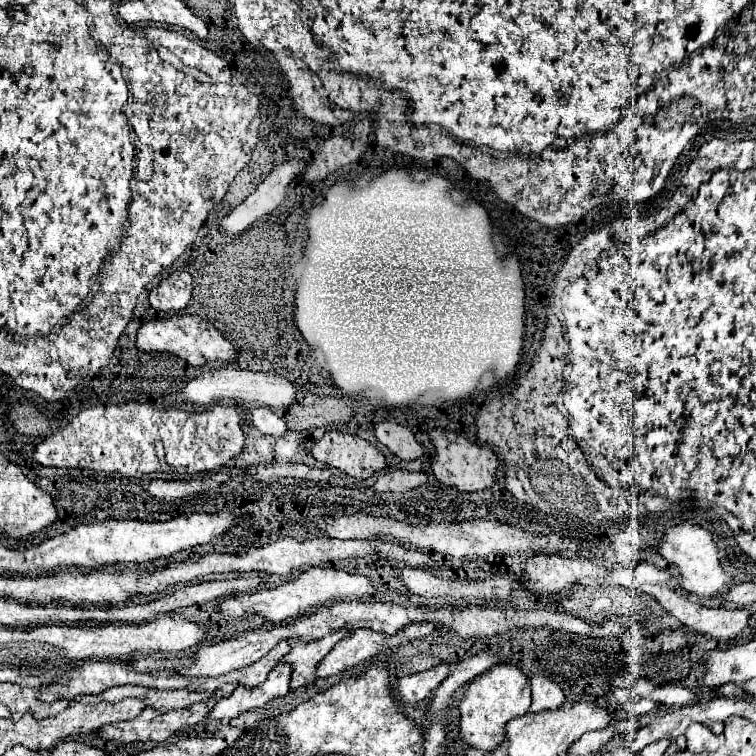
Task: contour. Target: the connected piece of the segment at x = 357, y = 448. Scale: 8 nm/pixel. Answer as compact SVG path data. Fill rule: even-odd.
M327 432L317 440L313 456L319 458L319 462L345 470L357 478L375 476L385 468L385 456L381 450L367 450L367 440L341 432Z

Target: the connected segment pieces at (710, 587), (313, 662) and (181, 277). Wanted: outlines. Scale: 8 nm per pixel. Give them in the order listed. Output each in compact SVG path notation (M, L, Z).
M681 524L669 528L663 538L653 542L655 550L671 564L677 566L679 572L679 584L689 590L695 596L721 596L729 590L729 584L733 578L725 574L721 562L719 562L719 550L713 540L713 534L697 524Z
M335 632L321 640L313 640L305 644L303 640L291 640L291 652L281 660L283 664L291 666L291 690L307 686L313 682L313 668L325 658L325 654L333 648L333 644L341 638L349 636L347 632Z
M175 271L149 292L149 304L159 312L183 310L191 300L193 279L189 272Z

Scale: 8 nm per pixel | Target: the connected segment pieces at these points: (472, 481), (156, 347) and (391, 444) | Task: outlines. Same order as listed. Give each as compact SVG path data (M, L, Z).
M441 428L433 430L429 436L431 436L431 440L433 440L435 448L437 448L437 456L435 456L431 468L433 468L435 478L441 480L441 484L449 484L449 486L465 490L465 492L485 490L489 486L493 486L499 460L493 454L491 448L487 448L487 446L475 446L475 444L467 442L465 438L461 438L461 436L457 436L455 440L449 440L447 434L445 434L445 430L441 430Z
M183 314L183 316L171 316L165 320L151 320L147 324L143 324L137 332L137 348L141 352L167 352L167 354L175 354L183 360L187 360L193 366L201 366L205 362L213 362L213 360L221 360L221 362L237 362L237 350L233 348L233 344L223 338L223 334L207 324L205 318L195 316L195 314Z
M379 422L375 428L375 436L401 460L417 460L425 454L425 448L415 440L413 432L397 422Z

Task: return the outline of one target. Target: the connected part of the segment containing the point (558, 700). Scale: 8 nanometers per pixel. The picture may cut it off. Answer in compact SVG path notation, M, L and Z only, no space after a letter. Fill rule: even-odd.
M535 676L531 678L531 694L533 694L533 704L529 708L531 714L543 712L543 710L557 710L561 708L565 696L563 690L551 682L549 678L543 676Z

